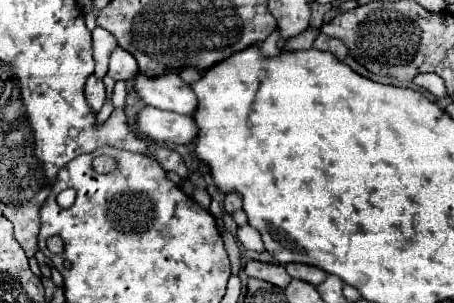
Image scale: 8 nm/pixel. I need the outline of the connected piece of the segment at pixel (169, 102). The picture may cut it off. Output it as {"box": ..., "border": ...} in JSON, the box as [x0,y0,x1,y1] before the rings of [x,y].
{"box":[134,72,198,116],"border":[[[168,72],[158,78],[146,78],[144,74],[138,74],[134,88],[148,106],[154,106],[160,110],[172,110],[178,114],[194,116],[198,108],[196,94],[174,72]]]}

